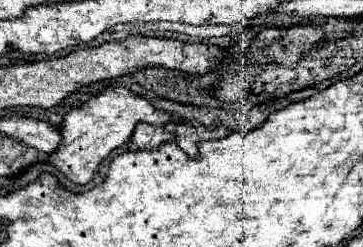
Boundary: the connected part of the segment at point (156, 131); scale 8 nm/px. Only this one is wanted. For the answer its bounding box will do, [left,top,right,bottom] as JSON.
[131,122,173,150]

